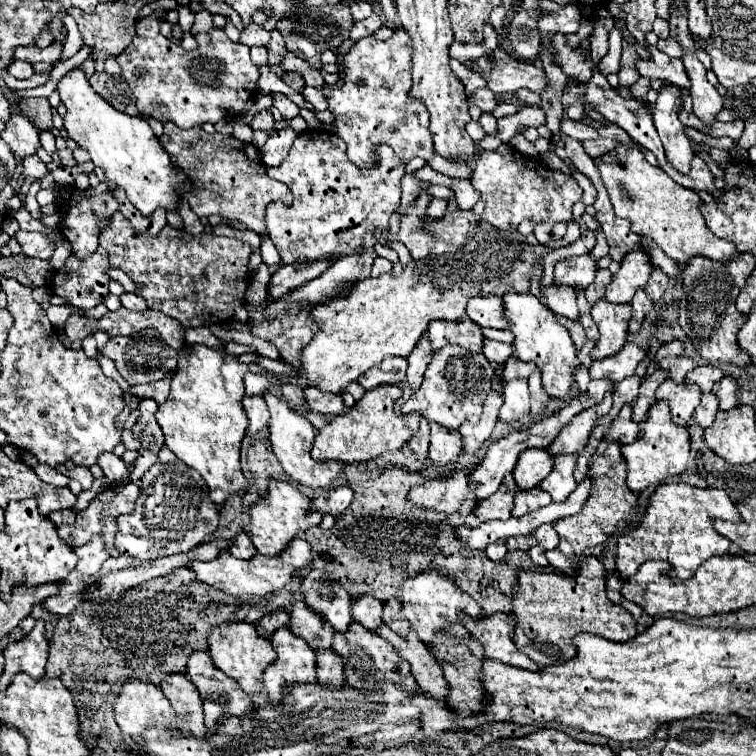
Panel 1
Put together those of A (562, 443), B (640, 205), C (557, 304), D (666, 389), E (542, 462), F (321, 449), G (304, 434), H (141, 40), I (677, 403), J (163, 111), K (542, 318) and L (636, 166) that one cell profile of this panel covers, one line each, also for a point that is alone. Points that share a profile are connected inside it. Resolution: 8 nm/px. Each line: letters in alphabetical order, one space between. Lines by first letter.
A
B L
C
D I
E
F
G
H J
K

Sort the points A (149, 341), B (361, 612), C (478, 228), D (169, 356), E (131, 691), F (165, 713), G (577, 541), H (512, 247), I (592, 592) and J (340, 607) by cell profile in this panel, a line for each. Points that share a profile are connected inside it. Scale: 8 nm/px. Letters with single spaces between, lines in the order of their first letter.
A D
B
C H
E F
G
I
J

